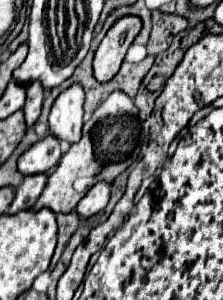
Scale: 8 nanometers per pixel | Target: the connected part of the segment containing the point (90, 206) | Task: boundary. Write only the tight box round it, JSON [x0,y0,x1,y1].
[76,183,110,219]

